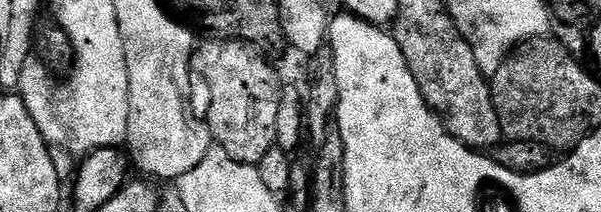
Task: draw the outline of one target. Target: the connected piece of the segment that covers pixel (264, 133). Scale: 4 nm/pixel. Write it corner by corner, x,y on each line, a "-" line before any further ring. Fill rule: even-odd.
210,38
210,43
205,43
196,48
193,53
192,70
201,74
205,87
209,90
209,132
213,135
216,146
225,150
229,156
240,163
256,165
263,161
263,153
271,149
277,142
276,126
283,79
277,76
277,71
260,55
258,48
251,43
241,43
237,39

